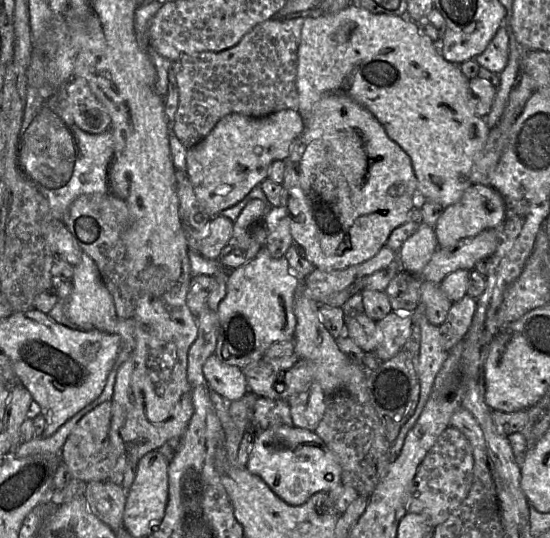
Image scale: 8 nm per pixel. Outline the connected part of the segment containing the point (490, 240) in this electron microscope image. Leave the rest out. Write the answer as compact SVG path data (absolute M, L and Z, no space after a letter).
M494 229L463 239L448 248L439 248L421 273L421 280L440 284L448 275L458 271L475 269L476 263L491 257L498 248Z

